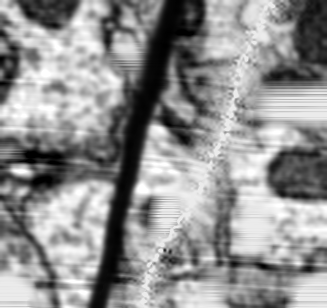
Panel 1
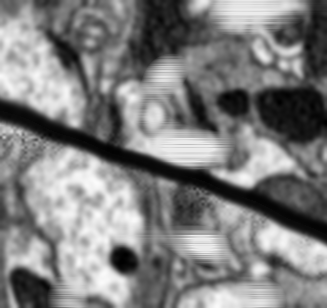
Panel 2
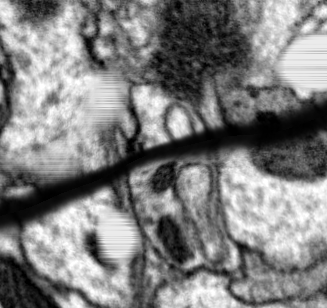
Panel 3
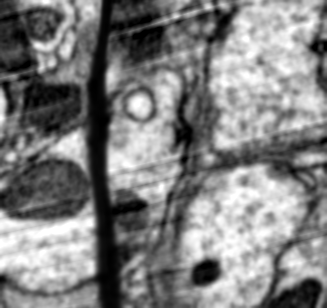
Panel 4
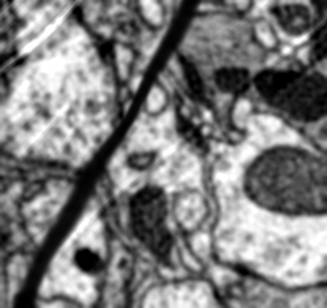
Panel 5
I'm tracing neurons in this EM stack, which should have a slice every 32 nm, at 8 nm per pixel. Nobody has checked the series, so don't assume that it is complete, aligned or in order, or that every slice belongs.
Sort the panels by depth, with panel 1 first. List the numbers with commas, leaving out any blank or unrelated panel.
1, 3, 4, 2, 5

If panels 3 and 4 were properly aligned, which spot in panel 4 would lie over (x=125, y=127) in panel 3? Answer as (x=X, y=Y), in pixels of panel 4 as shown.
(x=194, y=113)

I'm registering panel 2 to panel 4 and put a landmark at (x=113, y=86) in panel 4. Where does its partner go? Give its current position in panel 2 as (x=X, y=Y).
(x=178, y=100)

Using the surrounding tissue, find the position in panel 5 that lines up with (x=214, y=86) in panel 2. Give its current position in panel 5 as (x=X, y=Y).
(x=213, y=60)

